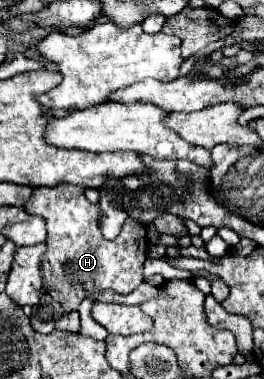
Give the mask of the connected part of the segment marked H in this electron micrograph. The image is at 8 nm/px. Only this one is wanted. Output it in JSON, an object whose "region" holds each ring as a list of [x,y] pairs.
{"region":[[[73,184],[35,188],[25,210],[45,218],[47,250],[41,258],[43,288],[63,306],[63,314],[77,310],[81,300],[87,298],[87,292],[113,290],[117,294],[129,294],[143,282],[143,262],[147,258],[145,224],[125,220],[121,234],[115,240],[105,240],[97,226],[99,206],[83,196],[81,186]]]}

